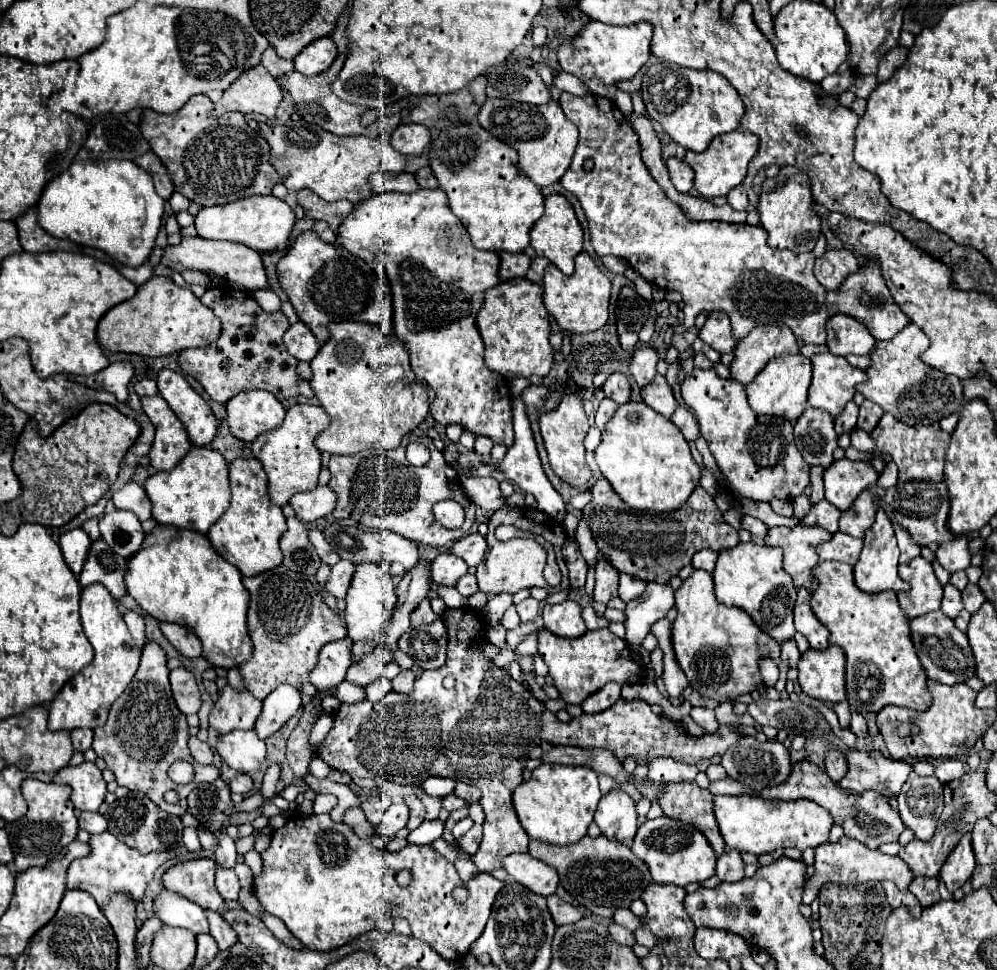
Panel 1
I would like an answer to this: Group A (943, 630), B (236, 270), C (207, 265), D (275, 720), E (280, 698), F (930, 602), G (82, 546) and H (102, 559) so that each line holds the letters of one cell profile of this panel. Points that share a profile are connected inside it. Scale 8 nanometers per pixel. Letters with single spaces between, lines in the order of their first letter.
A
B C
D E
F
G
H

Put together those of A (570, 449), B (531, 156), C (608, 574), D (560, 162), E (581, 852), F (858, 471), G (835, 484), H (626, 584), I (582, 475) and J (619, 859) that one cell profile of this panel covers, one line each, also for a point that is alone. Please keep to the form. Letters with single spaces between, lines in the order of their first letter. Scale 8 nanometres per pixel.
A I
B D
C
E J
F G
H

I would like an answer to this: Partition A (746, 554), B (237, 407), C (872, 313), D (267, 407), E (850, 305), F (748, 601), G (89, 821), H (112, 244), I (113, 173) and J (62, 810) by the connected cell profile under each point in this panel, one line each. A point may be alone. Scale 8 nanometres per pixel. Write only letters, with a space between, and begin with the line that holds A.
A F
B D
C E
G
H I
J

